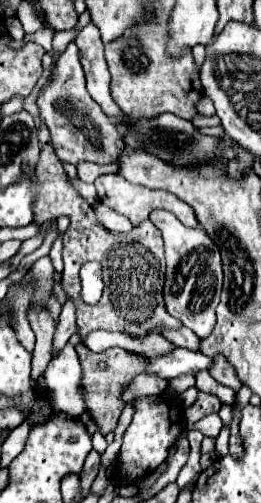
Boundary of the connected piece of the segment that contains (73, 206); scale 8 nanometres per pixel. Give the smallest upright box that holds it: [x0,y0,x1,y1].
[33,124,183,338]

